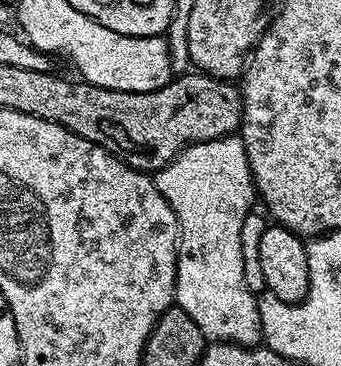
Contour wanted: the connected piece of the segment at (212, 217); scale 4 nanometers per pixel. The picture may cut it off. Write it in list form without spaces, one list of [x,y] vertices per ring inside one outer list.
[[[227,136],[216,140],[208,140],[207,142],[192,142],[185,150],[181,150],[164,169],[153,171],[152,177],[156,188],[164,196],[164,200],[168,200],[172,212],[178,214],[178,267],[176,268],[176,288],[174,289],[175,303],[184,312],[188,312],[188,316],[192,316],[192,320],[196,320],[200,332],[204,332],[207,340],[235,342],[237,346],[259,345],[263,339],[260,313],[257,311],[257,297],[248,288],[248,284],[244,284],[244,252],[240,244],[240,232],[244,228],[244,220],[252,213],[253,206],[250,205],[256,202],[256,191],[254,188],[254,177],[250,171],[248,156],[241,137]]]

